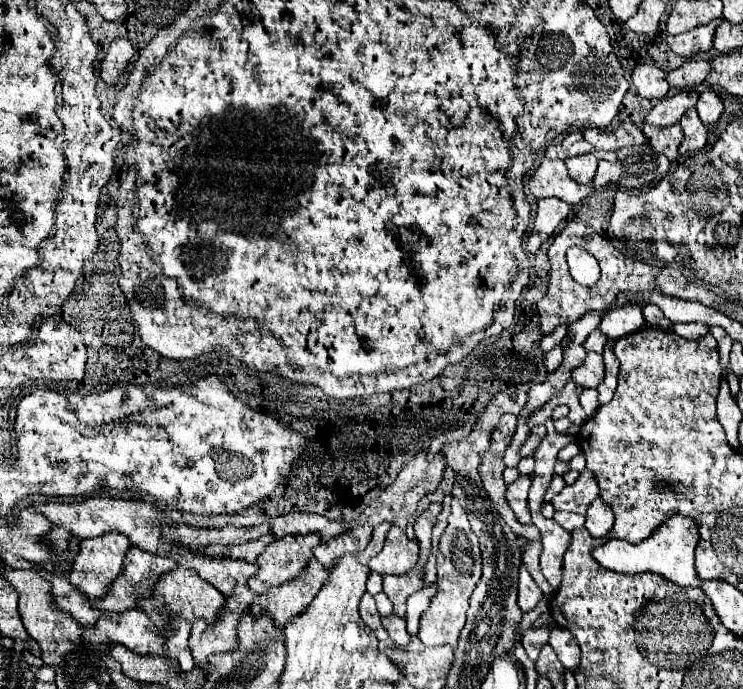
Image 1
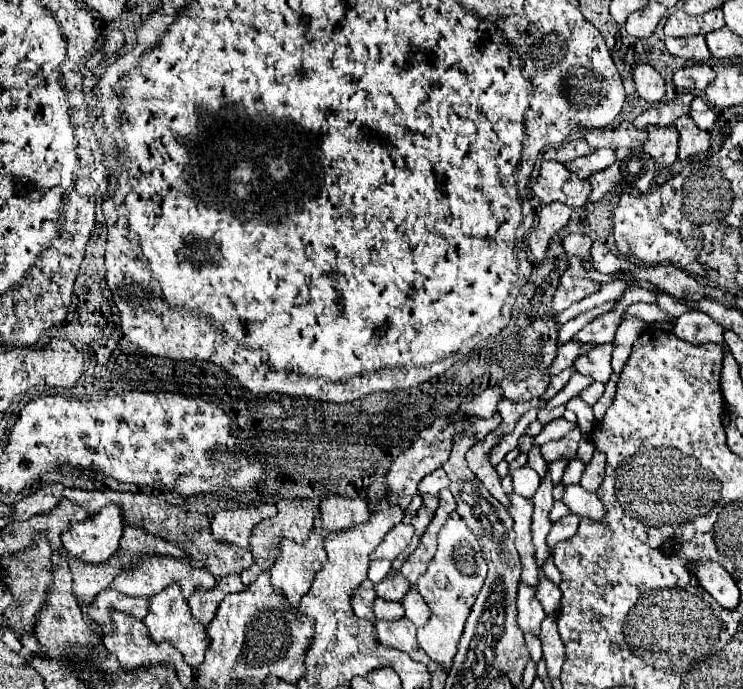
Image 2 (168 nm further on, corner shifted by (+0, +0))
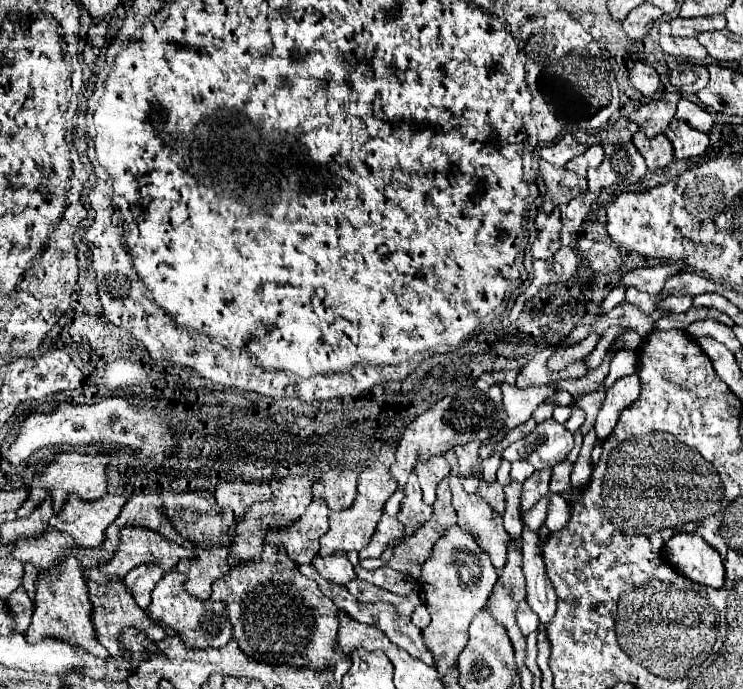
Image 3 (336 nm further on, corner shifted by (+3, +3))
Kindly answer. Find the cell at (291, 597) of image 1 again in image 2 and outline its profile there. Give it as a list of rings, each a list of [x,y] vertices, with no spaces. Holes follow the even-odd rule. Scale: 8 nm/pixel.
[[[312,529],[304,543],[282,539],[278,543],[278,557],[270,569],[272,585],[278,587],[292,605],[298,605],[302,595],[308,593],[314,575],[322,569],[324,561],[326,551],[320,529]]]

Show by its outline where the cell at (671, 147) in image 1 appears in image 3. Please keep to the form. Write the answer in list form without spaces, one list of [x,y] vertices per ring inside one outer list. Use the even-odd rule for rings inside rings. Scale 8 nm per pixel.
[[[637,132],[633,136],[633,144],[645,158],[645,164],[649,170],[663,168],[673,160],[673,146],[669,146],[669,140],[665,134],[659,134],[655,138],[647,138],[643,132]]]

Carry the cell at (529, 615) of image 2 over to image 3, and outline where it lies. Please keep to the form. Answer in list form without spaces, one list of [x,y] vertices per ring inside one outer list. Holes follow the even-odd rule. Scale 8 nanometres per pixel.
[[[519,602],[515,618],[517,618],[517,624],[525,636],[539,630],[539,618],[537,618],[537,614],[533,614],[533,610],[529,610],[527,602]]]

